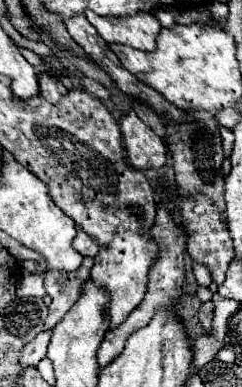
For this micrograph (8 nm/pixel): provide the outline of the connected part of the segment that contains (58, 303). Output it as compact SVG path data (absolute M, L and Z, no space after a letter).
M85 257L81 267L77 269L75 277L61 277L59 285L55 285L55 271L45 273L47 275L45 277L45 289L47 289L47 295L53 299L49 305L45 329L53 329L59 323L59 319L71 309L71 305L79 299L79 295L85 287L85 281L89 281L91 267L93 267L93 259Z

